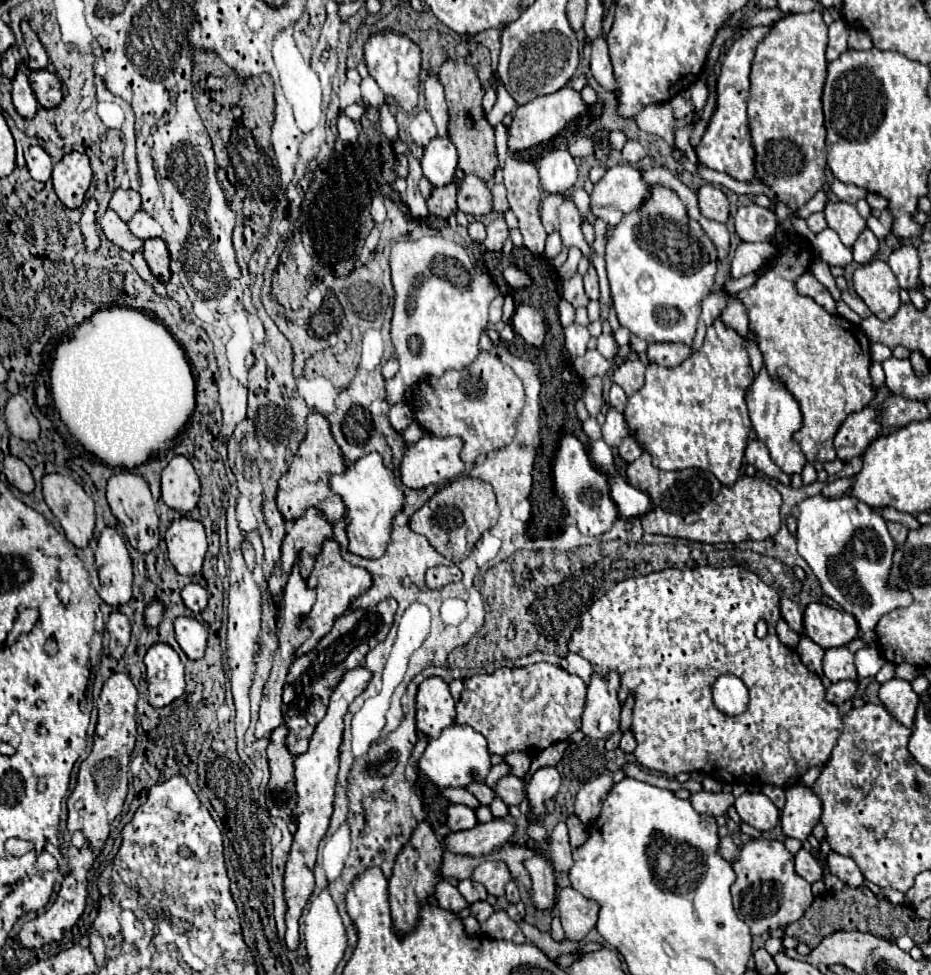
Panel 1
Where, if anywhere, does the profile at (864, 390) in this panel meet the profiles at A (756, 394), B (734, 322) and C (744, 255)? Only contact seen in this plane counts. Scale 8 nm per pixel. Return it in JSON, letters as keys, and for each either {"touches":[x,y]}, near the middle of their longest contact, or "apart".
{"A":{"touches":[799,407]},"B":{"touches":[746,310]},"C":{"touches":[771,256]}}

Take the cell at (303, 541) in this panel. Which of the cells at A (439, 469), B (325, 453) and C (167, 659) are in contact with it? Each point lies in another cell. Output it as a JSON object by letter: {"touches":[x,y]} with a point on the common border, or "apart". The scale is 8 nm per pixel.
{"A":"apart","B":{"touches":[319,509]},"C":"apart"}

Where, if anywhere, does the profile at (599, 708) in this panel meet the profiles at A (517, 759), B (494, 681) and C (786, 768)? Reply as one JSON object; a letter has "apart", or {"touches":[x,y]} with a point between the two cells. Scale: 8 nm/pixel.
{"A":"apart","B":{"touches":[583,708]},"C":{"touches":[620,680]}}

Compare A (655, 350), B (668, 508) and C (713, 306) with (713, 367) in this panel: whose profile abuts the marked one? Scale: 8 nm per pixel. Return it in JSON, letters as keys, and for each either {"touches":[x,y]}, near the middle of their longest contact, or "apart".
{"A":{"touches":[672,367]},"B":{"touches":[690,468]},"C":{"touches":[704,335]}}

